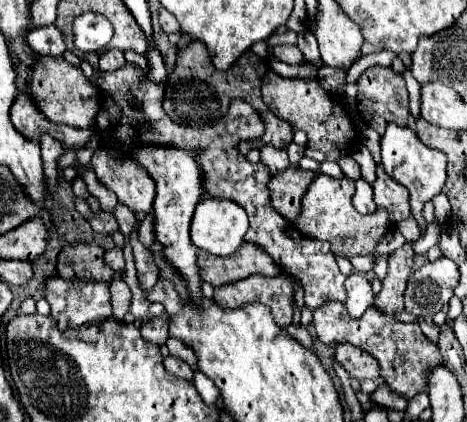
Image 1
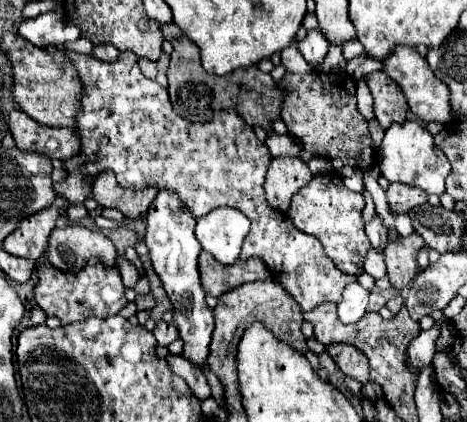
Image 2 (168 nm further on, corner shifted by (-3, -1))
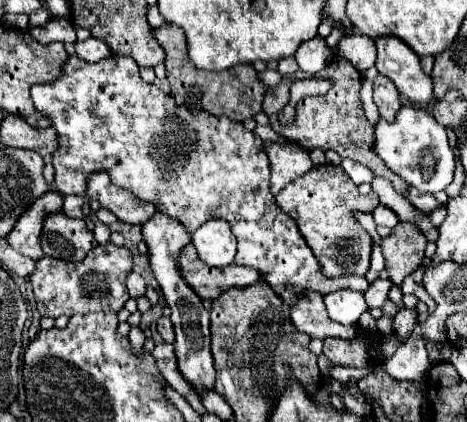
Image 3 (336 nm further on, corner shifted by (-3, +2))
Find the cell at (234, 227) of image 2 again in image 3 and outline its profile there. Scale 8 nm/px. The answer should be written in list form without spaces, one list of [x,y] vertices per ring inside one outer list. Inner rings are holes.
[[[209,220],[193,234],[193,244],[197,248],[199,258],[207,266],[223,268],[233,264],[235,258],[235,236],[227,222]]]

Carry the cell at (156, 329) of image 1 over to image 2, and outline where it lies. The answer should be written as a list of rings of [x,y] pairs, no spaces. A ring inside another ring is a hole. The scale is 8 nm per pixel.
[[[159,321],[157,323],[157,327],[153,329],[153,335],[155,335],[157,343],[163,345],[163,347],[167,347],[171,341],[175,341],[179,337],[177,327],[173,323],[165,323],[165,321]]]

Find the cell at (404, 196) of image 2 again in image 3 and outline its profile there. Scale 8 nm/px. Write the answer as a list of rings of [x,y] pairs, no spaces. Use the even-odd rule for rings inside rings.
[[[409,188],[407,200],[409,200],[415,208],[419,208],[421,212],[425,212],[425,214],[429,214],[429,212],[433,212],[433,210],[437,210],[437,208],[443,206],[443,204],[439,204],[439,202],[435,200],[435,196],[431,196],[431,194],[421,194],[421,192],[415,190],[415,188]]]

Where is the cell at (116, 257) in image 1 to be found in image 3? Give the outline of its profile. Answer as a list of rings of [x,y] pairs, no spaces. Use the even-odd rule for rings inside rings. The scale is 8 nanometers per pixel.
[[[131,272],[127,276],[127,290],[129,290],[131,298],[145,296],[145,280],[143,280],[143,276],[139,276],[137,272]]]

